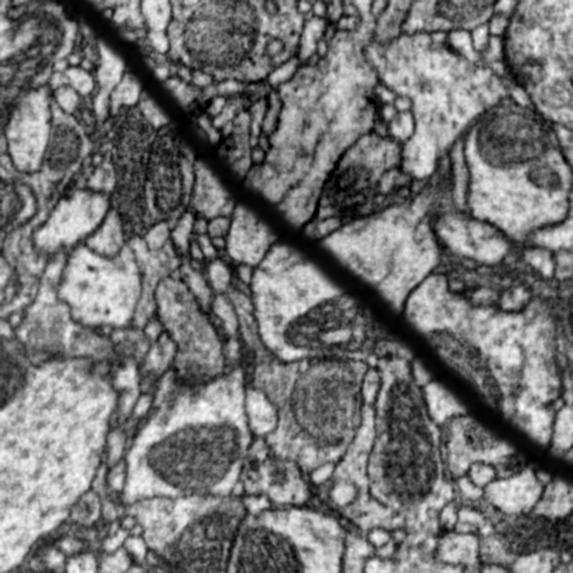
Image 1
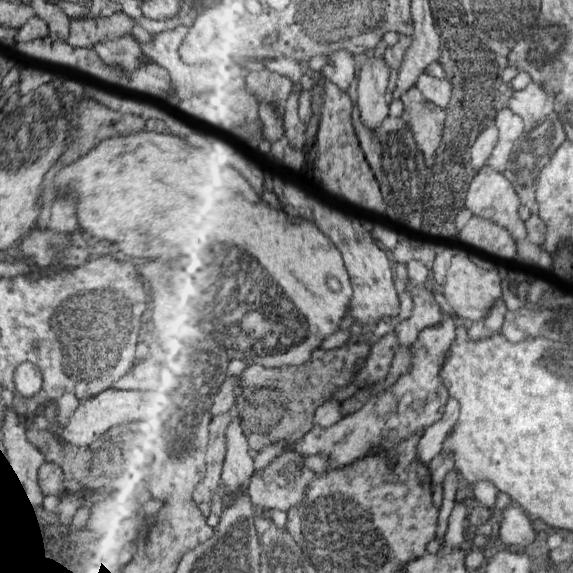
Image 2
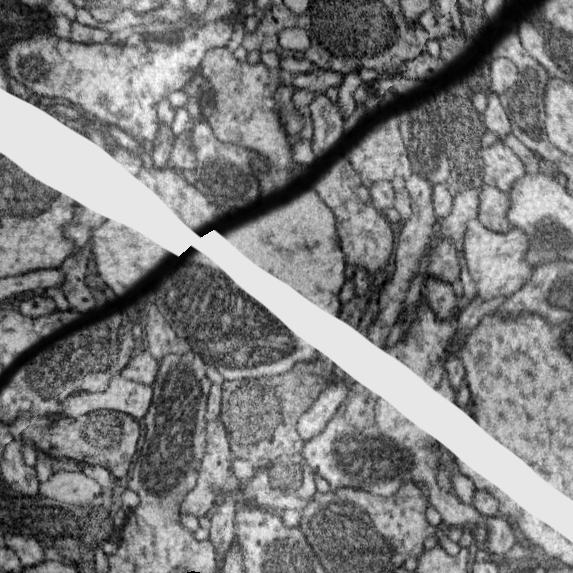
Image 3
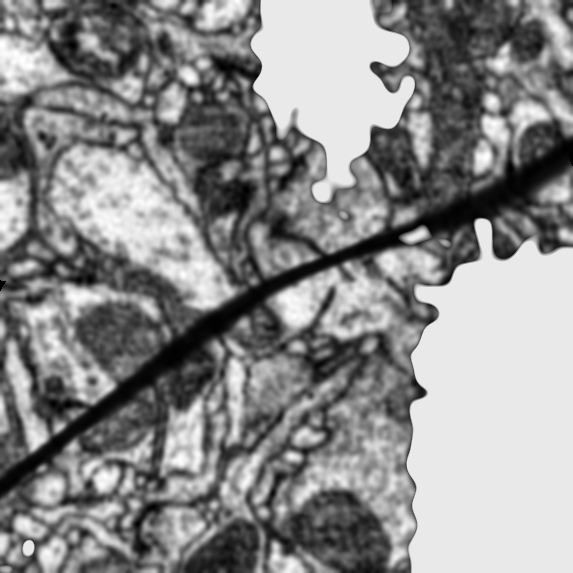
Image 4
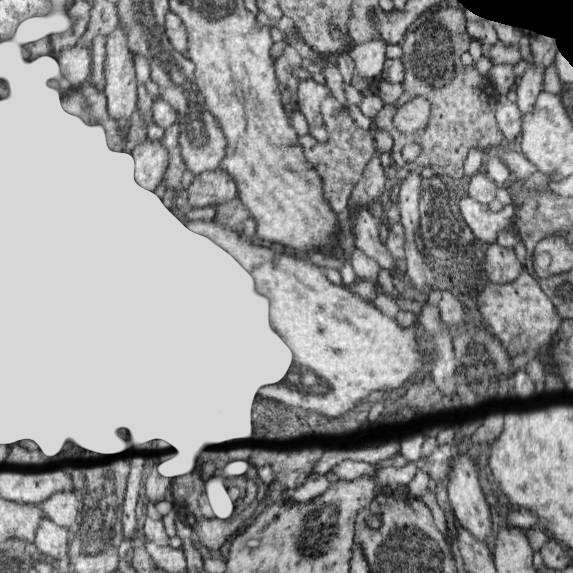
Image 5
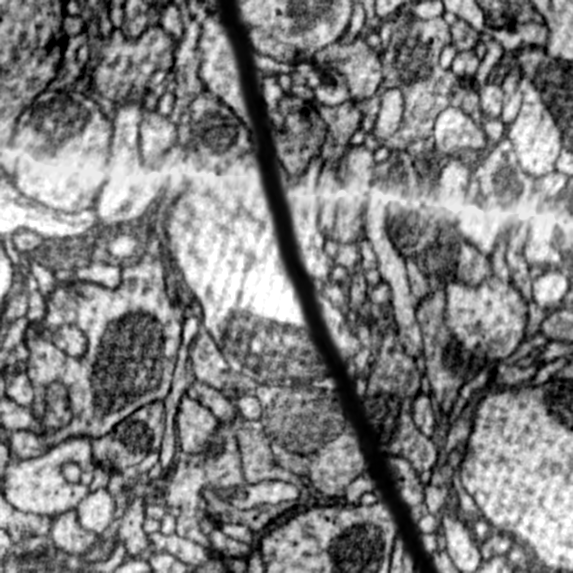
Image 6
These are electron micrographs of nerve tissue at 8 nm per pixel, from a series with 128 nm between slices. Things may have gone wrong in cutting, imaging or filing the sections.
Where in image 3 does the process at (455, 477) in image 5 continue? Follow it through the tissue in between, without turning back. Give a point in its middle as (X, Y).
(487, 572)

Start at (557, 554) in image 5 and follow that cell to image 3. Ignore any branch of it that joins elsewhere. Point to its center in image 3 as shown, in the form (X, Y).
(386, 437)

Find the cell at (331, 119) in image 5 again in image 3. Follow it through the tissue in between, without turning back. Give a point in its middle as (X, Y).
(327, 119)

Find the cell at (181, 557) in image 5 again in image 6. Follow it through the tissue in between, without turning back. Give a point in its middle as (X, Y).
(195, 554)

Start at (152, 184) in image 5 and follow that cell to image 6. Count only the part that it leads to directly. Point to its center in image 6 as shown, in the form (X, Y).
(160, 135)

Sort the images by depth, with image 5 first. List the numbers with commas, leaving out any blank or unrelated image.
5, 6, 1, 3, 2, 4

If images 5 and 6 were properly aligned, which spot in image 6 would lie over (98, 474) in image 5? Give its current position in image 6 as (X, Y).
(127, 486)

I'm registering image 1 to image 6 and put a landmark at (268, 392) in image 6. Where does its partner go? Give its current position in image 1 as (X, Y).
(357, 361)

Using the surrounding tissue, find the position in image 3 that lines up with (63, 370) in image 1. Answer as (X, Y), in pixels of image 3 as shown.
(537, 333)

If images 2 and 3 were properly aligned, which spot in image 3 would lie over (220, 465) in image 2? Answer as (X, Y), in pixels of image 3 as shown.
(209, 476)

